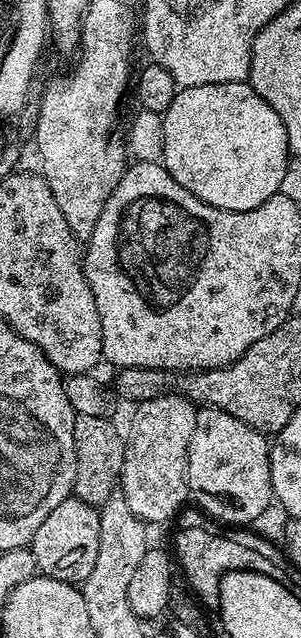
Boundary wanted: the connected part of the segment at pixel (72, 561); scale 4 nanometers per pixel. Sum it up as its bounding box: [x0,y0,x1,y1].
[30,497,100,585]

